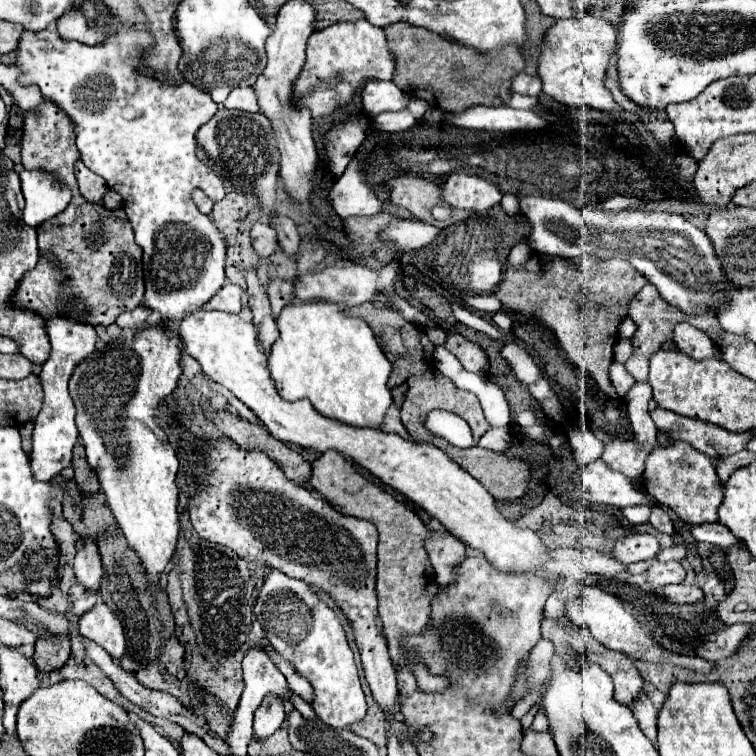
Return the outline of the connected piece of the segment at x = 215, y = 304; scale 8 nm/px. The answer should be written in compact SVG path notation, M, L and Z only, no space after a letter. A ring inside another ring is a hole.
M226 284L202 308L204 310L222 310L222 312L238 314L242 310L242 288L236 286L236 284Z

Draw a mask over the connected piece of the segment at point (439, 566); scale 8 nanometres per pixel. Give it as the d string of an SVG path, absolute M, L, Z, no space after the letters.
M442 524L438 528L428 526L428 534L430 536L424 544L436 570L436 580L440 586L446 586L454 578L454 564L460 564L466 558L466 544L460 544L456 536L450 536L450 532Z

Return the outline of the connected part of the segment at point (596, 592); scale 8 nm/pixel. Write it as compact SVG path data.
M582 584L584 592L580 598L576 600L570 600L568 602L568 610L566 610L566 618L576 624L576 626L588 626L592 630L592 634L596 636L598 642L602 642L604 646L612 648L612 650L618 650L618 652L624 652L626 656L634 658L634 660L650 660L650 662L672 662L676 666L682 666L682 668L688 668L692 672L700 672L700 674L708 674L716 668L714 662L708 662L704 658L698 658L698 656L682 656L682 654L674 654L674 652L668 652L660 646L656 646L642 630L640 630L640 624L636 622L636 618L626 610L626 606L612 594L606 594L602 592L598 586L586 586Z

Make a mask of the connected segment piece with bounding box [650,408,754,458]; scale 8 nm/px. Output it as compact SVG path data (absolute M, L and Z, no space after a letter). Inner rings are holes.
M664 408L652 410L650 416L652 416L654 424L658 426L658 430L668 432L674 440L688 442L692 448L696 448L698 452L702 452L710 458L726 458L726 456L732 456L732 454L744 450L746 442L754 434L752 430L734 434L716 424L692 420L692 418L674 414Z

